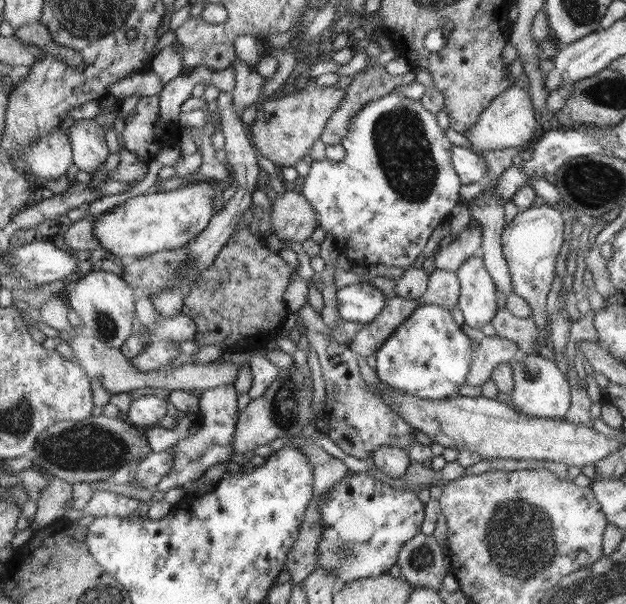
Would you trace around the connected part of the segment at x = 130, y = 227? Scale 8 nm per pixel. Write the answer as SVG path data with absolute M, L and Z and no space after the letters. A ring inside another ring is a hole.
M201 180L171 191L150 191L137 195L99 215L93 225L93 234L101 242L101 247L124 258L126 266L131 265L139 257L165 249L179 249L207 227L216 212L213 208L215 195L219 195L224 187L222 184Z

